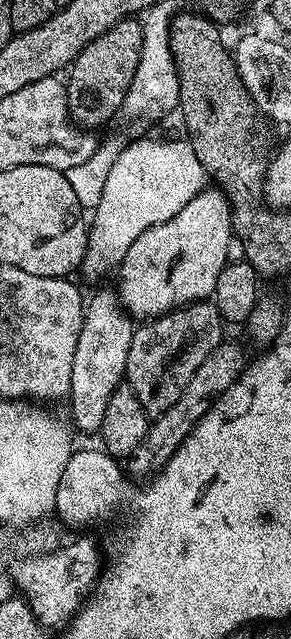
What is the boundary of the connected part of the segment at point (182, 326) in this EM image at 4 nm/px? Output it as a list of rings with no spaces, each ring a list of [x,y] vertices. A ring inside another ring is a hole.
[[[197,300],[194,304],[183,304],[181,308],[164,316],[145,320],[133,331],[124,374],[127,387],[132,389],[149,417],[161,416],[166,410],[170,410],[170,406],[174,406],[174,402],[178,402],[178,398],[182,398],[182,390],[186,390],[186,382],[194,378],[194,370],[198,370],[198,366],[202,366],[202,362],[206,362],[206,358],[221,344],[220,327],[220,311],[216,309],[215,303]]]

